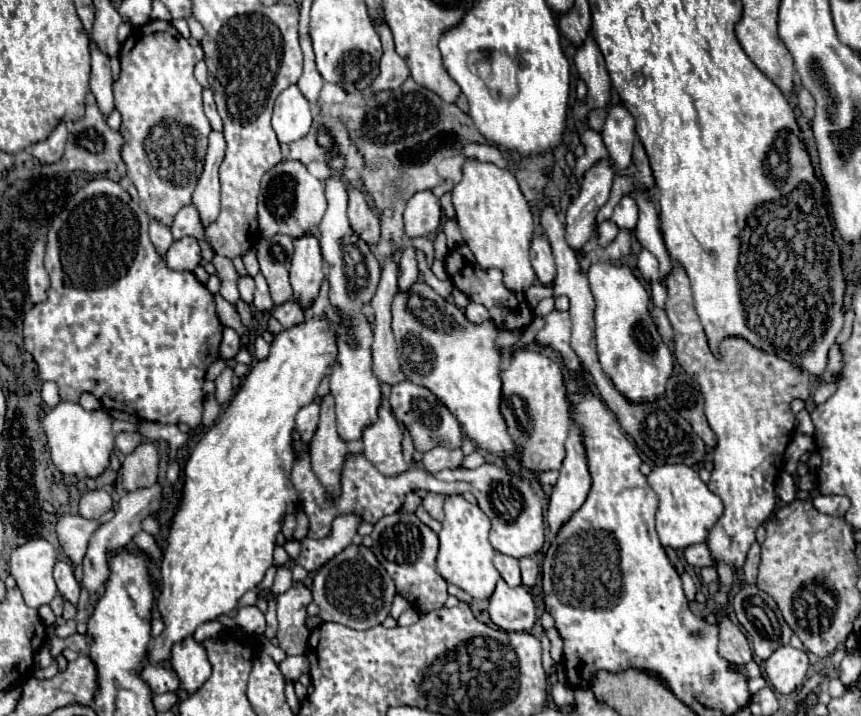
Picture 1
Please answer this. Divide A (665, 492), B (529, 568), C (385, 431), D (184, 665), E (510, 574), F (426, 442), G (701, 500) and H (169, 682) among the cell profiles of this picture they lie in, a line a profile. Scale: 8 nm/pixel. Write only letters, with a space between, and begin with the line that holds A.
A G
B
C
D
E
F
H

